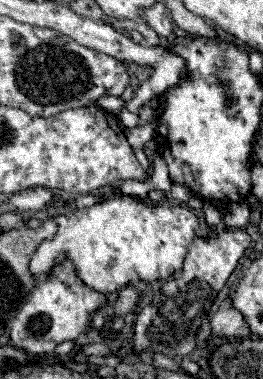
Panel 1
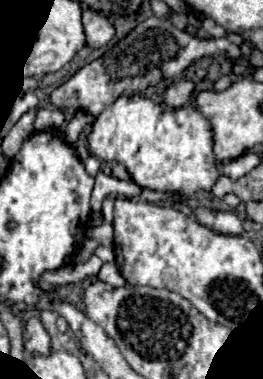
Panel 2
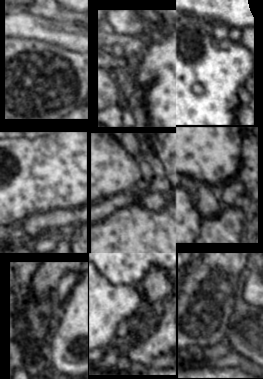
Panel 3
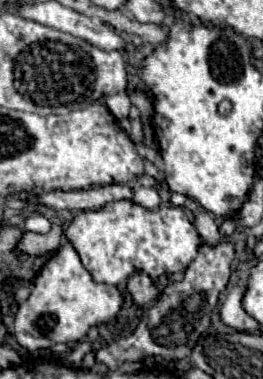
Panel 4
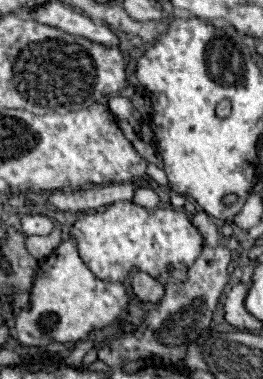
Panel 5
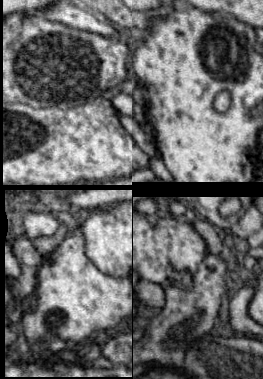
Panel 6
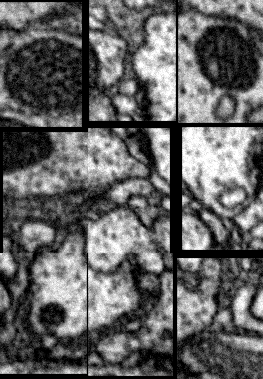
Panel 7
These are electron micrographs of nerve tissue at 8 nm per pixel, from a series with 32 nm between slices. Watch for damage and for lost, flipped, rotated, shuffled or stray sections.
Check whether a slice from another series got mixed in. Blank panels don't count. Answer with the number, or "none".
none

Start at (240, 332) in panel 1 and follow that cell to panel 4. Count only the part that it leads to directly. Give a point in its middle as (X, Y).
(232, 313)

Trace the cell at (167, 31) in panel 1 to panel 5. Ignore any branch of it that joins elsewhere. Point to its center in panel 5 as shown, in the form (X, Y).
(142, 5)

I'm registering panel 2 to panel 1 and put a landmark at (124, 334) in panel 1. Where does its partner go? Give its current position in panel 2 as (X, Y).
(200, 62)

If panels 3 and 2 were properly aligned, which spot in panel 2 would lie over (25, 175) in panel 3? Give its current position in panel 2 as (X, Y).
(204, 268)

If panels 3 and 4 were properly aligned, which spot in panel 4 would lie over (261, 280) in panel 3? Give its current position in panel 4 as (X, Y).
(238, 304)

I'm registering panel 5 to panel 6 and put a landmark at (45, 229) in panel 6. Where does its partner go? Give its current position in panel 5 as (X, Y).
(40, 231)

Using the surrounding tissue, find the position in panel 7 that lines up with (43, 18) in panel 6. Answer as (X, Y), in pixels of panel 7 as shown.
(35, 25)

